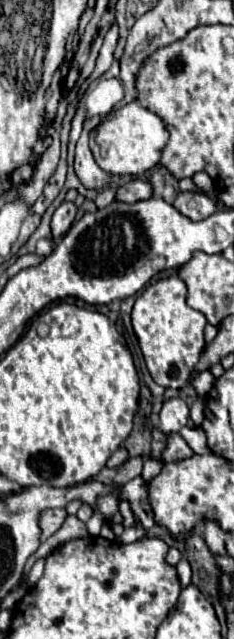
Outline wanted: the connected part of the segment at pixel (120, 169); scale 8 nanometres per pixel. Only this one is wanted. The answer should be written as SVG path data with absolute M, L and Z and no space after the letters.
M136 100L110 112L92 132L90 132L90 150L96 164L108 174L130 174L142 176L160 162L160 154L168 142L168 130L162 120L140 106Z

